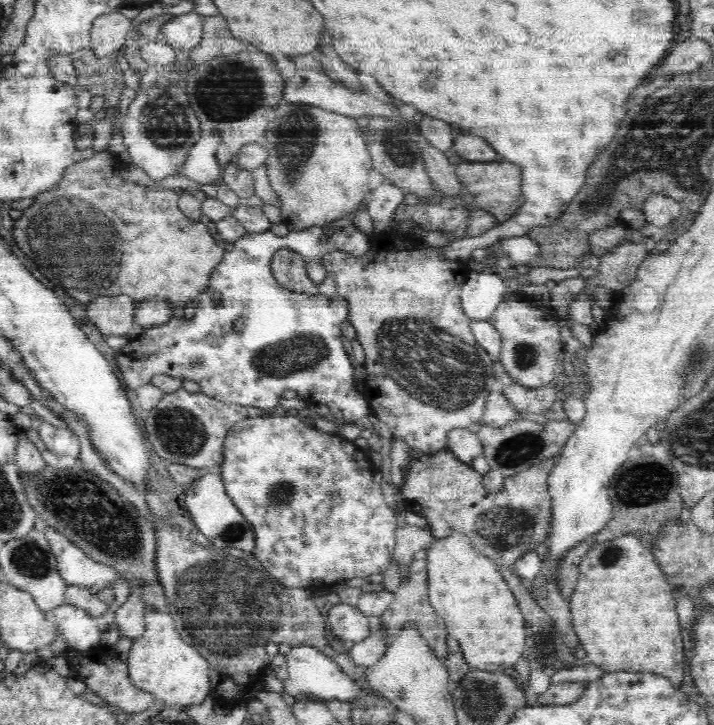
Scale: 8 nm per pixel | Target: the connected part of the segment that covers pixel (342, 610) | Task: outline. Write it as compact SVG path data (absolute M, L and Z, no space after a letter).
M346 603L328 605L326 613L332 634L348 644L362 642L371 634L373 619Z

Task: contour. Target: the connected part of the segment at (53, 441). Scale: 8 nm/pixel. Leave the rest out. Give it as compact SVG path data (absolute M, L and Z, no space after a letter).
M35 418L35 428L38 432L40 440L50 452L56 452L60 455L73 456L79 458L80 454L80 439L69 428L60 429L53 426L51 423Z

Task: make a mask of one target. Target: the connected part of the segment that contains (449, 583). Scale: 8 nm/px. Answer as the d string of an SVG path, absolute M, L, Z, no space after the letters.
M454 533L443 539L436 539L427 548L427 593L431 605L436 610L436 614L446 622L446 630L454 640L460 642L460 648L464 652L464 658L470 666L476 666L480 670L488 672L504 672L510 666L522 658L526 638L530 636L525 616L520 614L514 595L508 587L508 583L502 579L498 572L499 563L483 554L480 554L471 545L467 535Z

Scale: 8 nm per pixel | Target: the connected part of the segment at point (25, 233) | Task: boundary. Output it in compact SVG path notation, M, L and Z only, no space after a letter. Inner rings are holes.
M108 150L95 152L89 159L76 159L58 185L38 193L18 220L14 216L11 234L20 249L13 250L16 250L16 254L24 254L20 258L24 258L24 265L29 270L33 271L34 262L44 278L58 282L66 294L84 304L104 296L125 294L136 302L160 297L174 309L185 308L186 302L198 300L199 294L207 291L208 282L217 266L222 264L222 254L226 252L212 240L204 224L192 220L179 209L176 192L163 188L160 188L160 192L154 192L133 181L122 180L120 170L127 166L130 163L120 160ZM90 204L104 214L90 214ZM120 226L126 232L116 232Z

